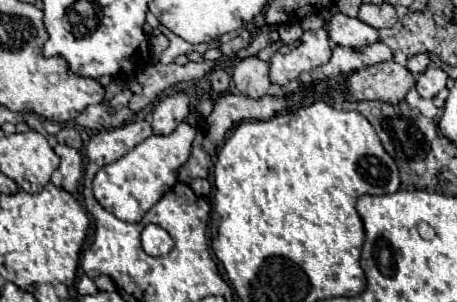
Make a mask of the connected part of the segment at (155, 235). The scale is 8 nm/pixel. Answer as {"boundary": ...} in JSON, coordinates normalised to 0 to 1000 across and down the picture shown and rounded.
{"boundary":[[[328,742],[311,762],[311,821],[328,848],[363,848],[376,828],[376,815],[381,815],[381,795],[350,748]]]}

